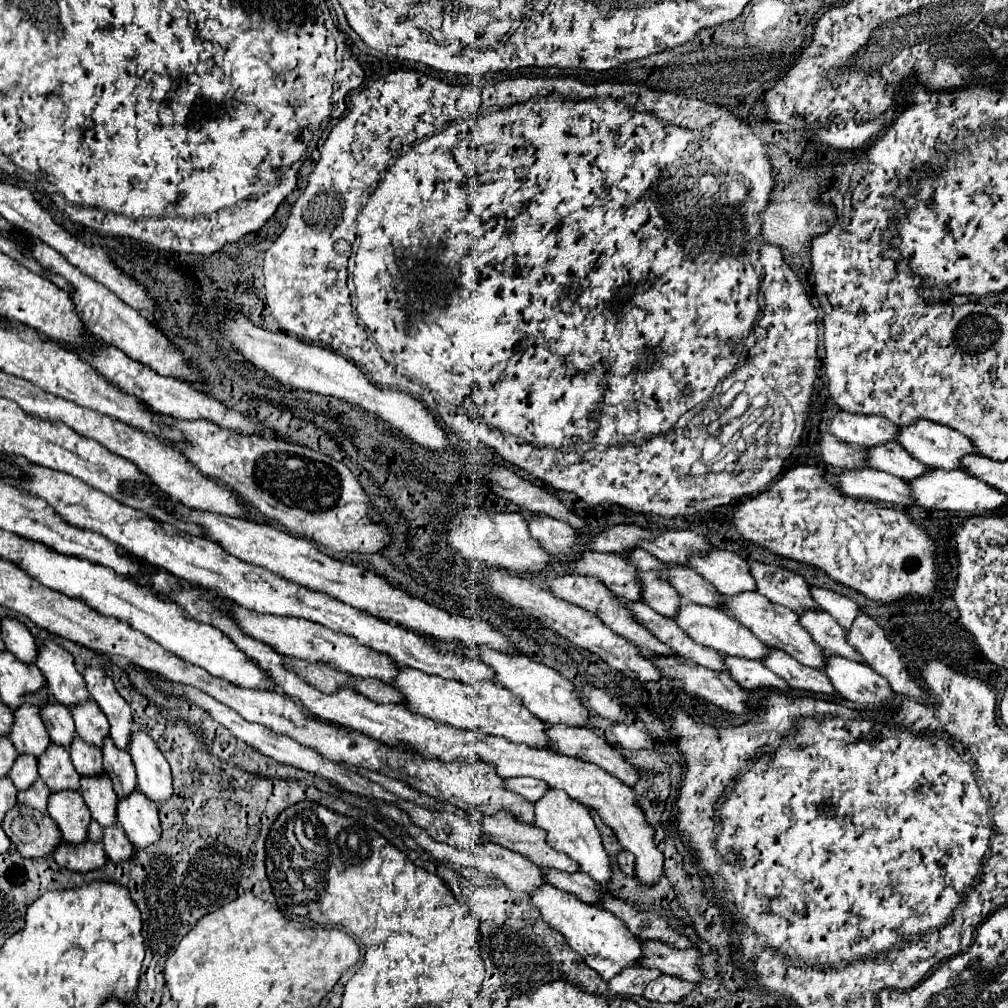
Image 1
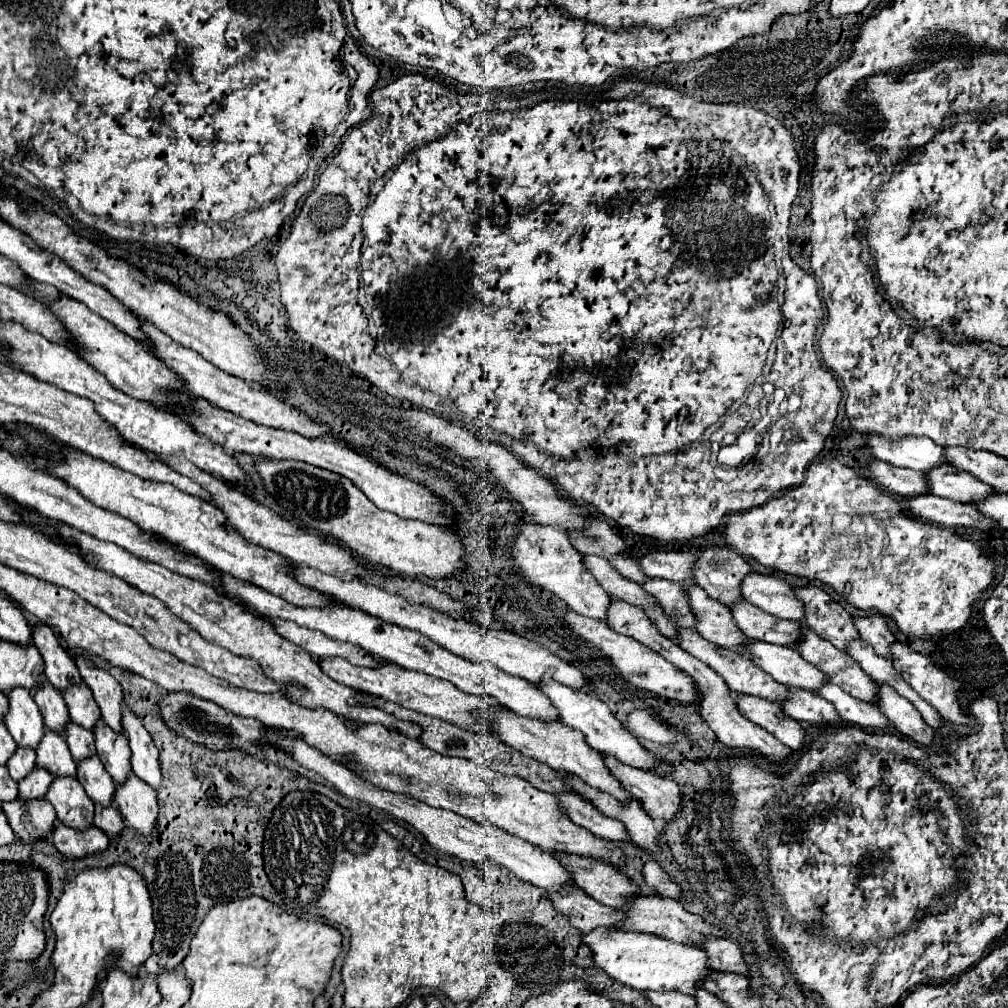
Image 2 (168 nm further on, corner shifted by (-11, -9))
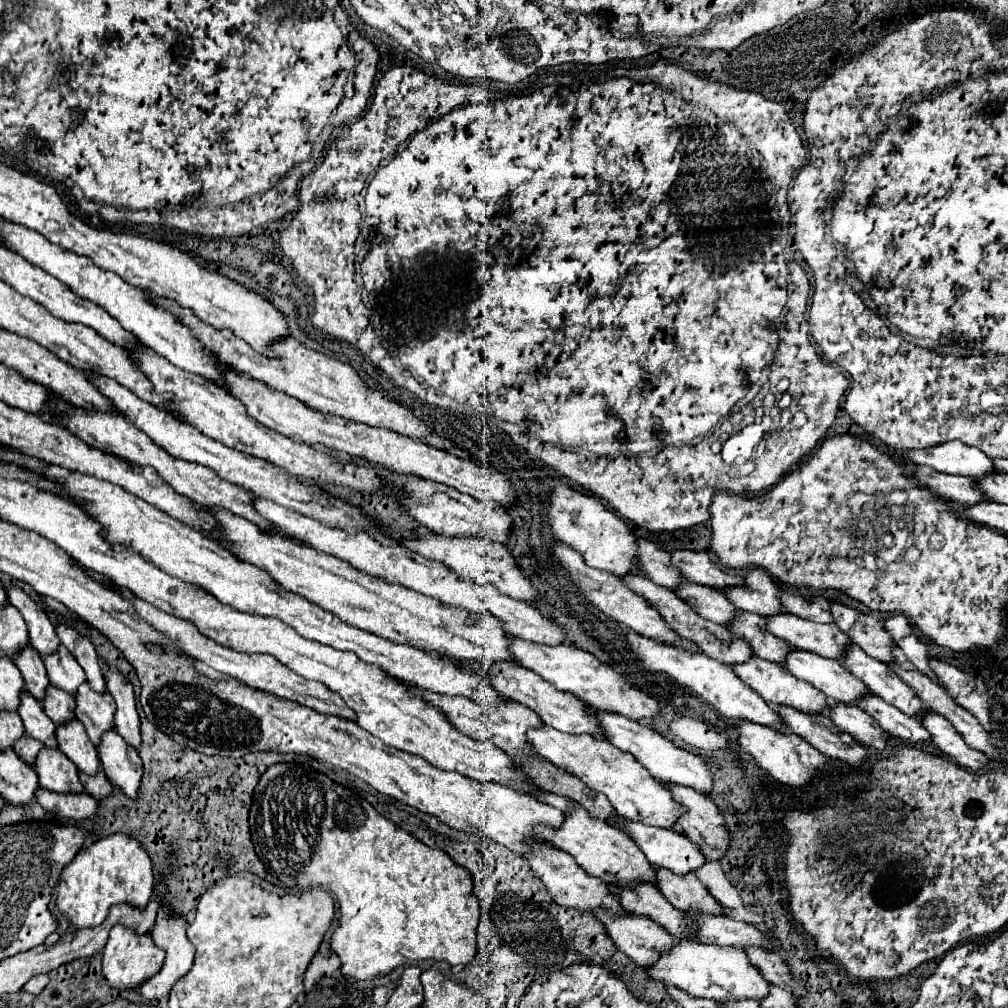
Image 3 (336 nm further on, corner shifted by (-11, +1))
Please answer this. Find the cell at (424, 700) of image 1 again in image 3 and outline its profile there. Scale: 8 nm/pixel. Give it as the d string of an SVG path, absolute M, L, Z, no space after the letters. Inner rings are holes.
M551 726L529 730L527 738L531 740L539 756L567 770L569 774L577 776L591 790L603 792L613 804L613 808L617 810L617 814L625 820L641 822L641 824L655 826L655 828L673 828L679 816L685 812L685 806L675 802L667 786L651 778L645 766L641 766L635 758L631 758L631 754L615 748L605 738L595 738L589 734L581 734L581 736L565 734Z

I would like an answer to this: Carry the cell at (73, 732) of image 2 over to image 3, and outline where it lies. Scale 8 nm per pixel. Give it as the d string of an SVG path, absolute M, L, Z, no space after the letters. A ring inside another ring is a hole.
M47 686L47 694L43 698L43 710L53 722L67 722L75 718L73 714L75 708L75 698L67 694L65 690L59 690L57 686Z

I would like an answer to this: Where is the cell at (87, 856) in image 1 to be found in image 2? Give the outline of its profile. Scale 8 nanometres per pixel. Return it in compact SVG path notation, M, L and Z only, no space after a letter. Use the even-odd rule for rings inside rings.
M57 826L53 830L53 844L65 858L85 858L107 850L109 838L103 830L91 826L87 830L73 830L67 826Z

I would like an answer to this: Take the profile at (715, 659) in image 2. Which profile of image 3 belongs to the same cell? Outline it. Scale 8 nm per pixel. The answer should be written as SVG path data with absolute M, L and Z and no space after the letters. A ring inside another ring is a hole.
M753 656L749 662L735 664L733 670L739 678L743 678L743 682L747 686L751 686L757 694L761 694L761 698L765 702L769 702L771 706L789 706L789 708L795 708L795 710L805 712L805 714L821 714L821 712L831 708L829 702L827 702L827 696L823 692L815 690L809 682L795 678L791 672L787 672L783 666L779 666L775 662Z

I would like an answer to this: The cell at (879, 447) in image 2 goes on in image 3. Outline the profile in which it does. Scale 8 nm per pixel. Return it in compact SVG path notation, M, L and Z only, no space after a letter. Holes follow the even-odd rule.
M945 442L927 450L909 450L907 454L911 462L927 464L943 474L981 478L983 474L995 472L991 458L963 442Z

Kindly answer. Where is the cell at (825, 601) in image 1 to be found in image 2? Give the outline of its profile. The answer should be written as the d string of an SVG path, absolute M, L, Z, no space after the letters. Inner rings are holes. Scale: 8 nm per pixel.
M881 614L857 616L857 618L853 618L853 624L855 624L861 640L867 640L875 648L875 652L879 652L879 656L885 656L885 658L889 656L889 644L895 642L895 636L889 630L889 626Z

